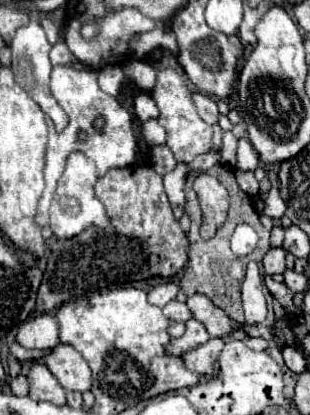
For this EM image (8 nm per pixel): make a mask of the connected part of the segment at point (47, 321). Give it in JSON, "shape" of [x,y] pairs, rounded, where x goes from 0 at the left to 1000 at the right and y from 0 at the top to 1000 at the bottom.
{"shape":[[[116,759],[110,769],[84,773],[58,807],[52,827],[84,841],[168,841],[187,827],[187,793],[181,769],[168,759]]]}

